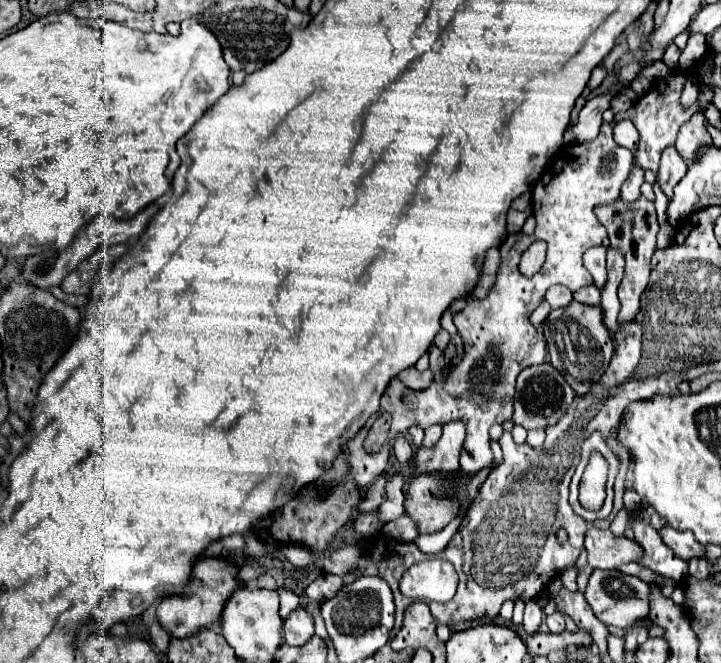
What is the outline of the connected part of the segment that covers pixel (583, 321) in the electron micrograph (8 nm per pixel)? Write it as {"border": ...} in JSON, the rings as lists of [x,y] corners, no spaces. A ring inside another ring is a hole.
{"border":[[[574,300],[570,306],[566,306],[566,310],[552,310],[542,328],[550,364],[566,378],[578,396],[586,396],[590,388],[600,382],[616,348],[612,332],[604,324],[600,306],[586,306]]]}

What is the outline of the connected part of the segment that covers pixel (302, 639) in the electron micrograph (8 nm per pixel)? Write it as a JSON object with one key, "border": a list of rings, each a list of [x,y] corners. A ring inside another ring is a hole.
{"border":[[[300,606],[284,620],[284,640],[288,646],[304,646],[314,636],[314,618]]]}

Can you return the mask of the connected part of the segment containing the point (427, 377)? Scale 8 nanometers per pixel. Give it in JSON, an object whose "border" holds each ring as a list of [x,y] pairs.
{"border":[[[408,368],[408,370],[404,370],[404,374],[400,374],[400,380],[412,390],[424,390],[432,384],[434,376],[432,376],[430,370],[420,374],[420,372],[416,372],[416,368]]]}

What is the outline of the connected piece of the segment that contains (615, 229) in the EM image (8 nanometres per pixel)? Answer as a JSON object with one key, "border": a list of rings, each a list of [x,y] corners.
{"border":[[[640,196],[636,202],[632,202],[632,206],[624,206],[624,202],[616,200],[608,206],[596,208],[596,214],[608,230],[610,246],[620,246],[620,250],[624,250],[624,256],[626,256],[626,274],[618,288],[618,298],[622,304],[618,322],[626,324],[626,322],[632,322],[636,318],[636,314],[640,312],[640,298],[648,286],[650,258],[656,250],[656,234],[658,234],[658,218],[656,218],[656,210],[654,210],[654,202]]]}

